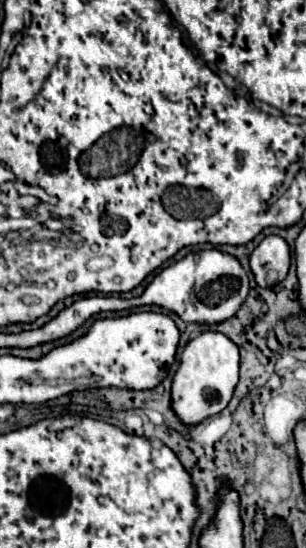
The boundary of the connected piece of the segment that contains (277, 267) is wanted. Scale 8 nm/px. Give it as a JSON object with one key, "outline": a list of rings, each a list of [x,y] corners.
{"outline":[[[266,236],[250,256],[250,270],[260,288],[280,284],[290,268],[290,248],[280,236]]]}

